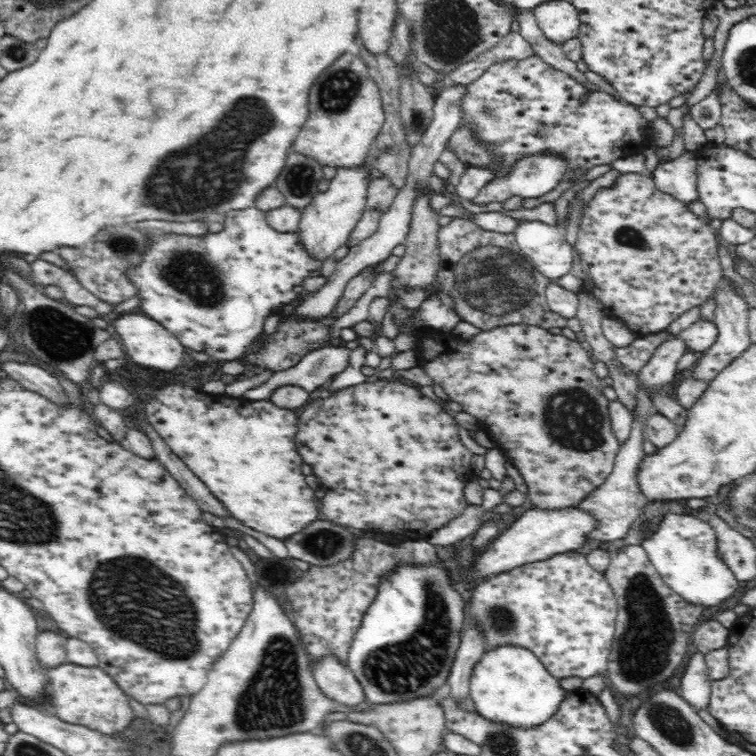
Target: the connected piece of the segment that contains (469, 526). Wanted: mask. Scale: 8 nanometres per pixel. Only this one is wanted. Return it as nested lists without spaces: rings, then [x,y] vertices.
[[[468,505],[460,516],[453,518],[447,525],[428,534],[425,541],[437,546],[441,551],[449,551],[452,545],[464,540],[466,536],[474,534],[481,527],[479,517],[485,511],[481,505]]]

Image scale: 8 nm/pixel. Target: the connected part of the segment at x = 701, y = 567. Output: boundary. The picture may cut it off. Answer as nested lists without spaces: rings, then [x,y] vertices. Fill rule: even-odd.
[[[668,513],[663,516],[659,529],[647,538],[643,538],[641,545],[647,552],[648,558],[660,573],[664,582],[674,593],[688,604],[711,607],[732,597],[740,581],[734,571],[728,568],[724,557],[718,551],[718,532],[710,523],[702,521],[694,515]]]

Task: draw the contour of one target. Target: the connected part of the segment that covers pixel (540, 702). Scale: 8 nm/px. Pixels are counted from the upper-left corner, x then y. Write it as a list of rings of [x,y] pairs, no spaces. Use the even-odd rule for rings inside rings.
[[[514,645],[496,646],[482,655],[470,680],[475,712],[492,722],[515,728],[532,728],[546,722],[566,698],[568,691],[536,658],[536,653]]]

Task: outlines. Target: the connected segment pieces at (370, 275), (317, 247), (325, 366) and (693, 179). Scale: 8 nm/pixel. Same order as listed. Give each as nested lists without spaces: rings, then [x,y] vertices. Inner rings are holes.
[[[383,264],[370,265],[362,269],[344,288],[344,296],[340,300],[338,306],[332,310],[332,315],[340,318],[344,313],[347,313],[355,304],[356,300],[360,300],[362,295],[370,290],[370,286],[376,282],[376,278],[382,274]]]
[[[368,162],[355,168],[337,168],[335,176],[330,180],[330,187],[314,196],[311,203],[301,210],[300,222],[297,224],[297,236],[306,253],[316,261],[323,262],[336,250],[347,244],[352,231],[364,212],[369,210],[368,192],[373,182],[372,170],[376,170],[375,162]]]
[[[327,346],[310,352],[300,364],[290,370],[274,372],[264,384],[251,388],[243,397],[250,401],[269,399],[273,390],[284,385],[303,388],[310,396],[315,396],[319,389],[325,388],[332,376],[340,374],[350,366],[350,349]]]
[[[690,151],[670,162],[660,162],[650,173],[658,190],[684,204],[699,199],[697,190],[698,160]]]

